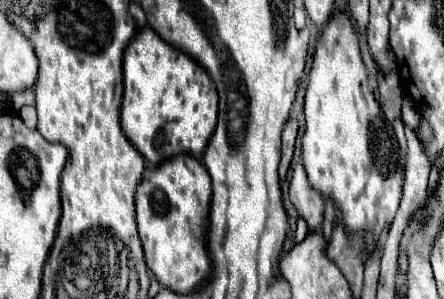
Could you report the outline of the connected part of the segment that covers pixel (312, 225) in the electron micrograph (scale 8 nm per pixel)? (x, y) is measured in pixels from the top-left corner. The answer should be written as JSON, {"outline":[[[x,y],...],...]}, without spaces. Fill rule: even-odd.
{"outline":[[[296,164],[294,168],[288,196],[292,206],[298,210],[298,214],[306,220],[308,232],[320,232],[324,222],[324,200],[308,186],[302,164]]]}

